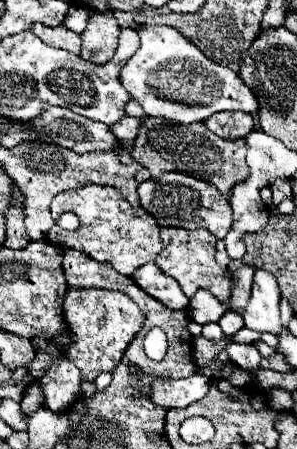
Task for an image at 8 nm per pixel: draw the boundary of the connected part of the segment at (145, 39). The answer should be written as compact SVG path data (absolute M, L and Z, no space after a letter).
M170 26L140 28L140 48L122 66L122 86L138 100L148 116L166 118L176 124L204 122L222 110L258 114L256 94L244 84L238 72L210 60L196 44Z

